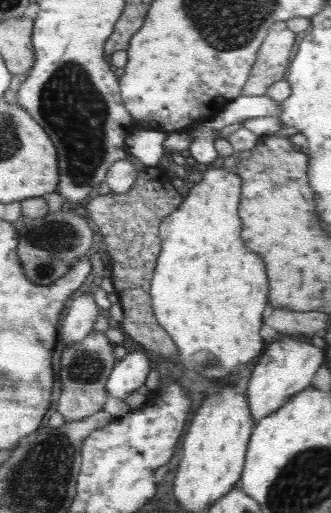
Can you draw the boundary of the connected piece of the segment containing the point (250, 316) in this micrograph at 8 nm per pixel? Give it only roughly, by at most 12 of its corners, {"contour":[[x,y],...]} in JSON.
{"contour":[[209,166],[161,221],[150,283],[178,364],[257,359],[269,286],[241,177]]}

